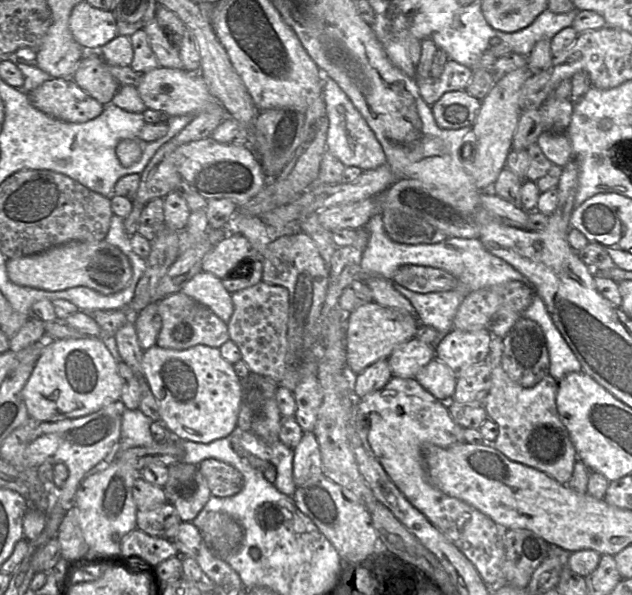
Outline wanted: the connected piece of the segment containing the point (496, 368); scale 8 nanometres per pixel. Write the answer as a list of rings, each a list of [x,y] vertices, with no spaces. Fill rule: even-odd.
[[[492,336],[487,360],[491,366],[491,387],[483,407],[489,419],[498,425],[498,436],[493,447],[514,462],[544,472],[560,484],[566,485],[578,459],[568,431],[556,406],[558,381],[551,375],[538,384],[524,388],[510,379],[502,367],[503,338]]]

